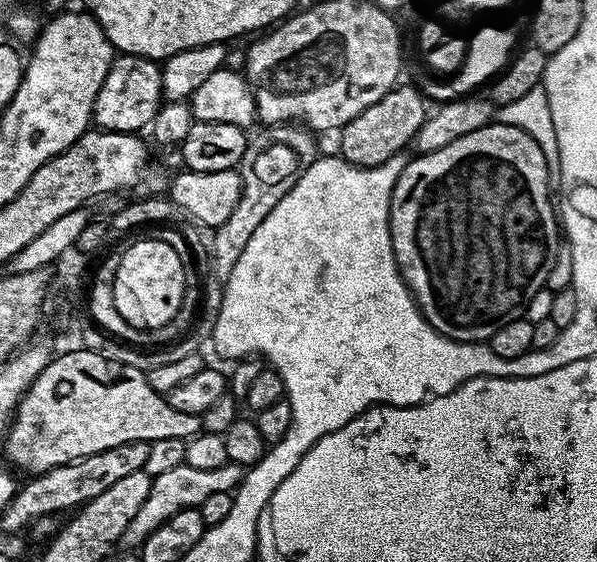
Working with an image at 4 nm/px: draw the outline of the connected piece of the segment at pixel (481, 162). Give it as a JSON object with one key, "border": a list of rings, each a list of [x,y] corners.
{"border":[[[491,123],[480,127],[476,131],[472,131],[468,135],[460,135],[460,139],[452,139],[452,143],[448,143],[448,147],[440,147],[431,153],[423,153],[415,156],[415,161],[410,161],[407,165],[401,166],[398,178],[394,184],[392,191],[392,199],[390,200],[390,246],[394,249],[394,258],[398,264],[398,269],[402,272],[402,277],[406,280],[406,286],[410,288],[411,295],[414,300],[418,302],[418,309],[424,315],[426,322],[432,326],[435,331],[442,333],[445,337],[451,337],[454,341],[481,341],[483,343],[489,342],[492,335],[496,335],[496,331],[500,331],[500,327],[505,327],[507,323],[512,323],[516,319],[525,317],[528,303],[532,303],[532,297],[536,295],[536,291],[546,288],[546,280],[552,271],[552,267],[558,256],[560,255],[560,248],[558,249],[558,237],[560,241],[560,221],[556,216],[556,205],[550,202],[552,197],[552,190],[548,187],[548,167],[544,163],[544,155],[540,151],[540,147],[536,147],[536,143],[532,143],[530,136],[524,131],[520,131],[511,125],[499,125]]]}

